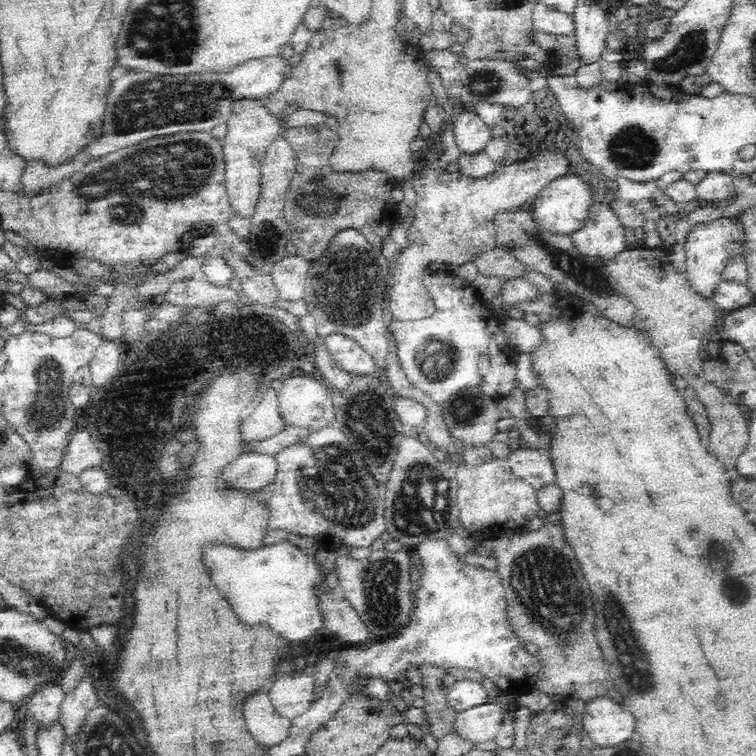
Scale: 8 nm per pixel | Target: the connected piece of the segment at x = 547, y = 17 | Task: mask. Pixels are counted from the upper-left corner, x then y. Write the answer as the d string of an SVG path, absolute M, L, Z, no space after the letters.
M537 3L532 10L532 25L536 31L550 35L572 35L575 32L574 17L546 5Z

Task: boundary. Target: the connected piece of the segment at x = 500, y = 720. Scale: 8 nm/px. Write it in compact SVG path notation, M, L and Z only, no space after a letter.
M486 703L461 712L456 723L457 731L474 746L494 741L504 726L505 706L500 703Z

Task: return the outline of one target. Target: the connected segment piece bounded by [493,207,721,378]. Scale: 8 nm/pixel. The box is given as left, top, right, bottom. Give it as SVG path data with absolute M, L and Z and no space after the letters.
M529 207L497 212L494 215L493 221L495 226L496 247L506 249L510 253L510 256L517 258L520 262L528 266L528 271L533 270L540 274L543 274L546 278L554 281L563 290L578 295L580 298L585 299L586 302L594 303L602 316L609 318L612 322L619 324L622 328L635 328L635 330L643 332L643 334L647 336L647 342L649 342L649 344L651 344L651 346L653 346L655 350L659 352L659 357L661 358L661 361L664 363L665 369L669 372L670 375L682 375L683 377L685 376L685 378L692 378L692 376L696 374L696 368L698 368L698 374L700 374L700 372L703 372L703 369L701 368L703 358L699 355L702 350L702 339L707 338L708 332L712 327L719 326L721 313L714 302L702 298L702 296L700 296L690 286L690 283L686 280L685 274L678 273L674 270L672 266L672 256L667 254L661 247L649 249L638 244L634 249L626 248L622 252L619 252L618 256L615 256L612 260L605 261L598 258L586 256L583 257L580 252L578 252L578 249L574 246L571 235L552 234L550 232L542 230L538 226L538 223L535 222L535 218L532 216Z

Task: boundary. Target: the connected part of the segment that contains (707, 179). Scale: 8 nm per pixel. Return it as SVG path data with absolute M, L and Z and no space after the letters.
M711 172L695 185L696 196L699 200L722 204L722 202L734 202L736 191L733 185L734 177L723 172Z

